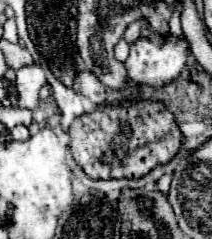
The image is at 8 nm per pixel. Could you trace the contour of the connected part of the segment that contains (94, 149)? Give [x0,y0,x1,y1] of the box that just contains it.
[70,100,182,180]

